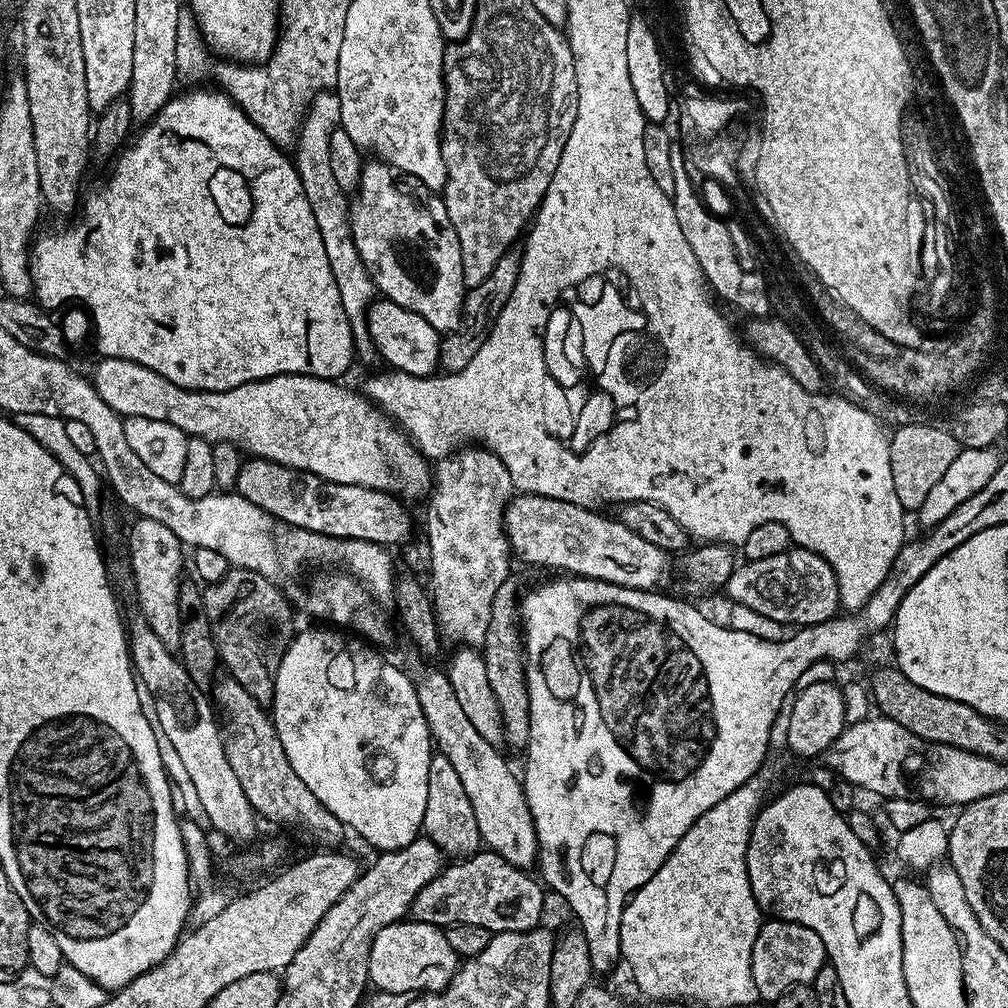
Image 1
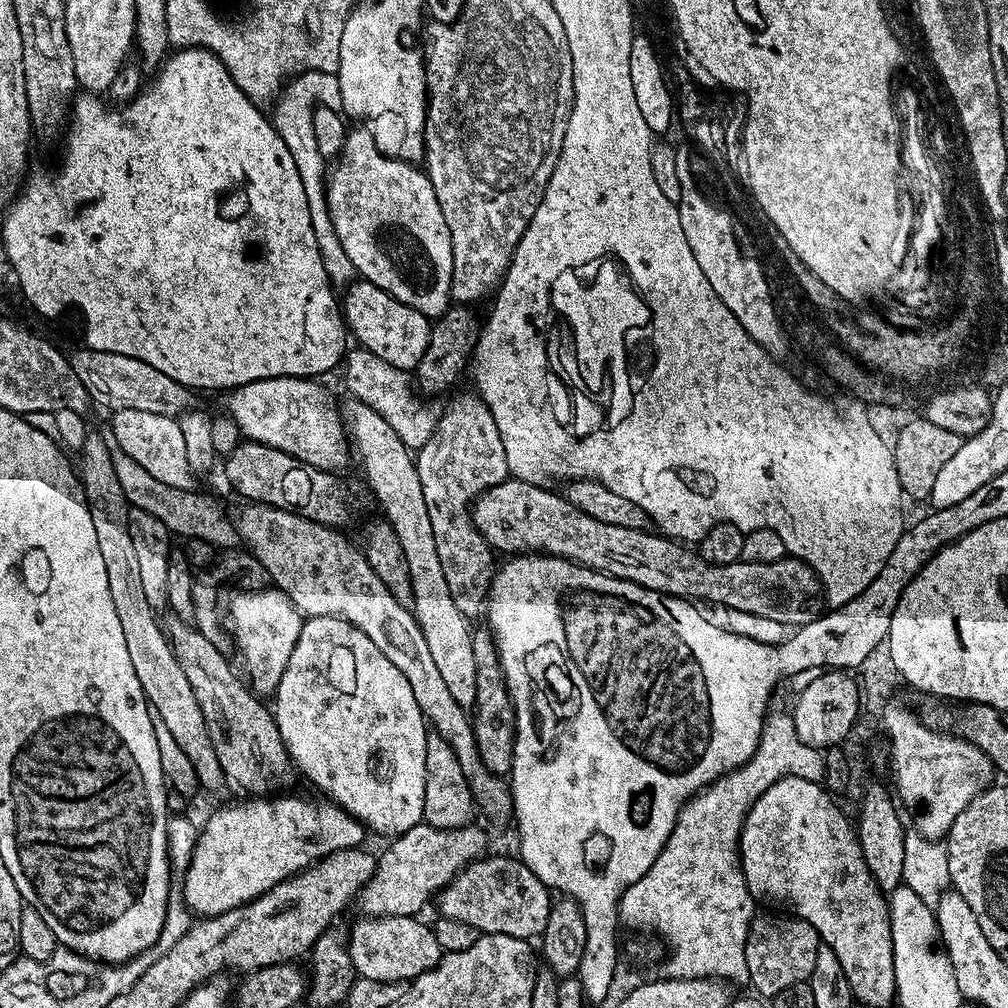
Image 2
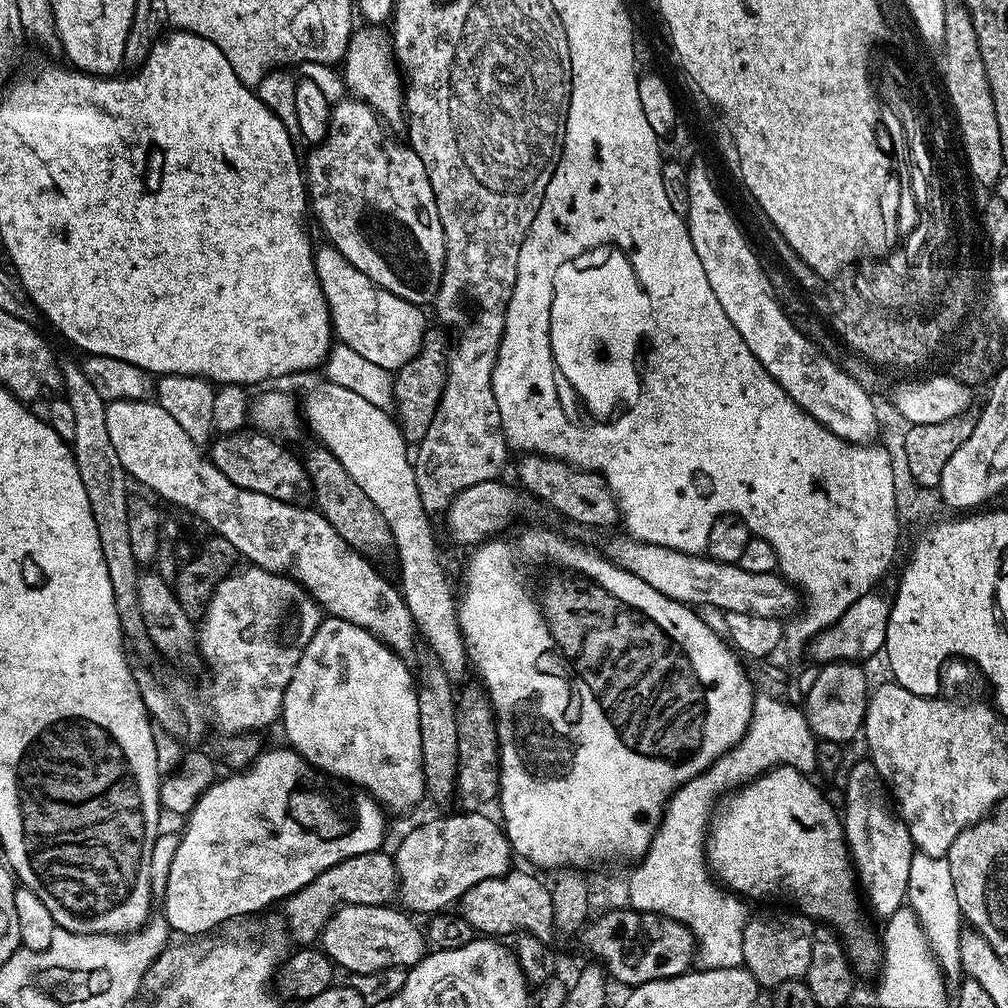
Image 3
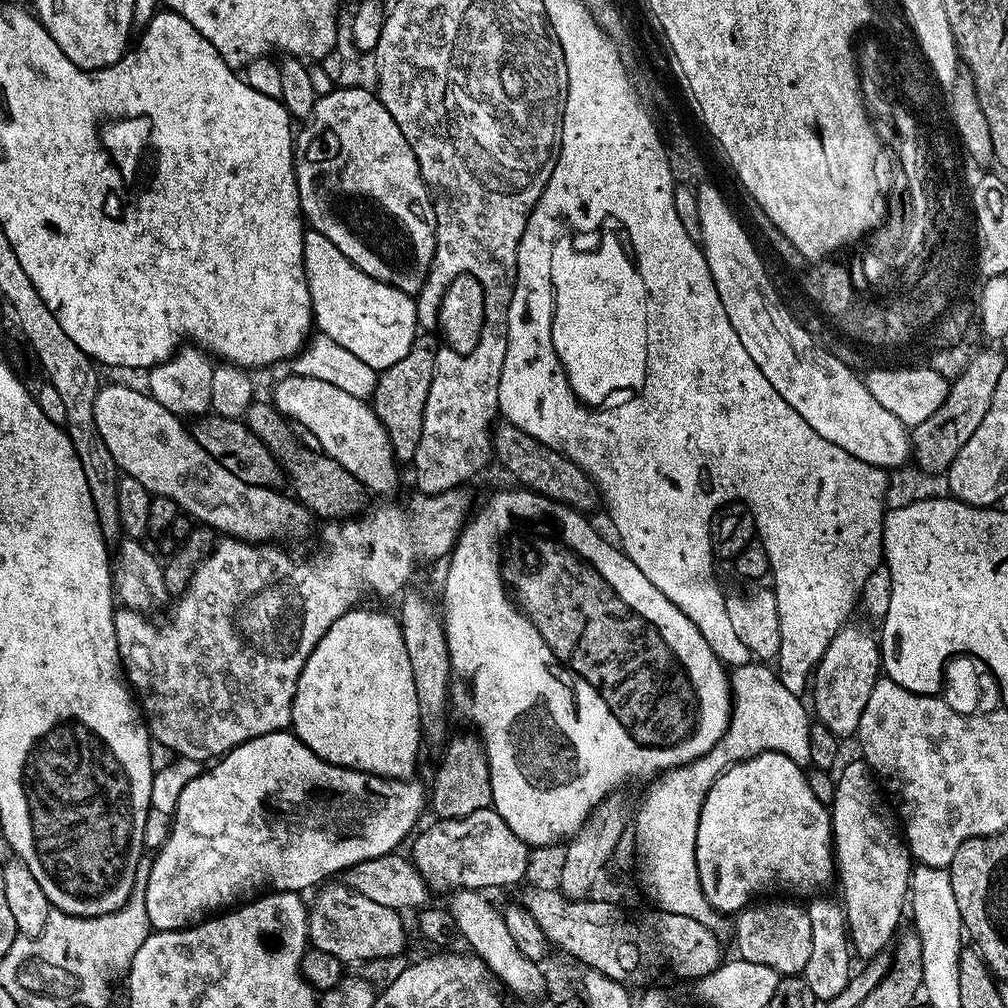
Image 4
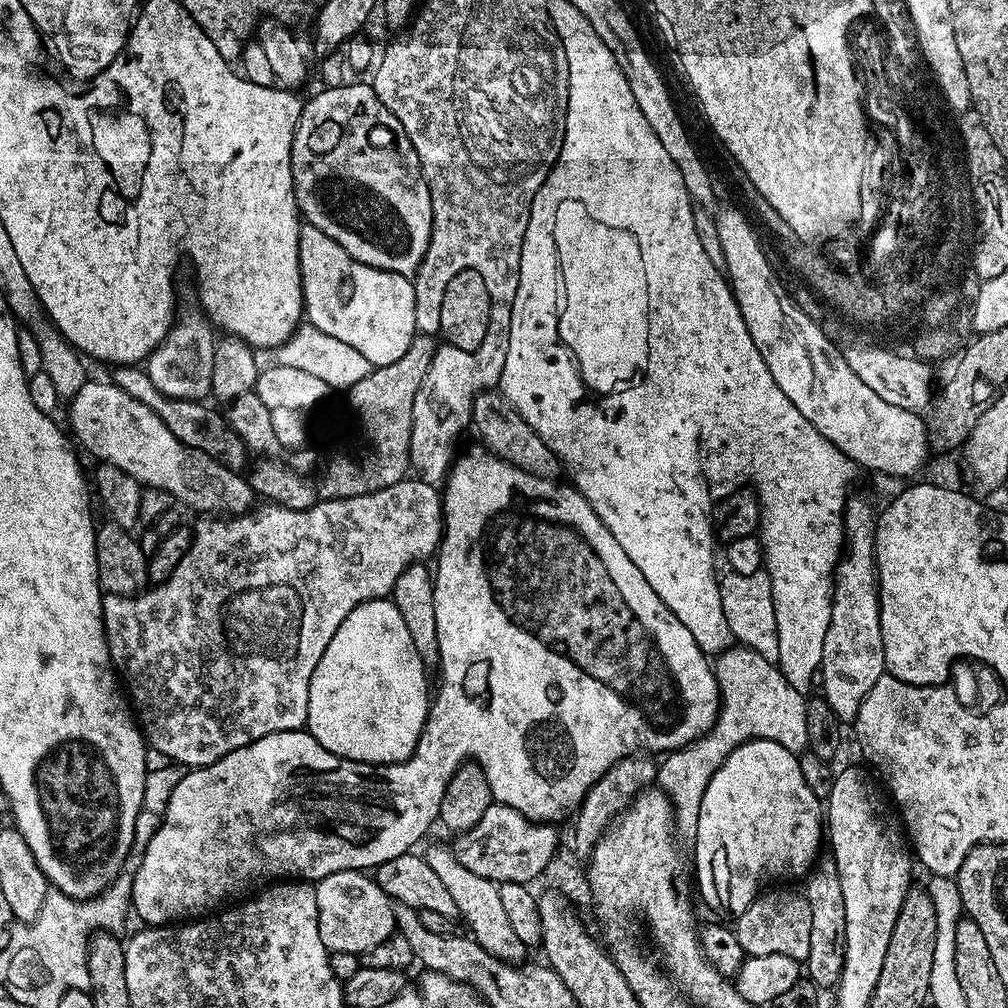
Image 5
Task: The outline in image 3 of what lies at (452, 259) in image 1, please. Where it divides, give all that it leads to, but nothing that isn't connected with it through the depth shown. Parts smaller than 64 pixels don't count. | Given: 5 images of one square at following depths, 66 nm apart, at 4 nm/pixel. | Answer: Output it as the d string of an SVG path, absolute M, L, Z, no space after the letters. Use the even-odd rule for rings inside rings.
M345 98L333 103L331 110L328 137L311 149L308 160L306 156L306 187L315 223L317 220L321 230L332 239L331 247L338 249L379 288L390 290L390 294L398 294L398 298L411 304L431 305L442 282L446 238L422 158L407 143L391 140L376 111L363 100Z

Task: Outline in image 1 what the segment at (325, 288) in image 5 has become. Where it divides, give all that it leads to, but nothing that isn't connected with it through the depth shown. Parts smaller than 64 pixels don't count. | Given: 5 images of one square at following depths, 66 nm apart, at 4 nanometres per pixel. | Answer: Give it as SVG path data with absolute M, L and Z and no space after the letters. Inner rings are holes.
M376 298L372 300L370 305L368 324L373 346L376 347L379 359L385 360L388 363L385 365L389 369L415 376L430 376L437 371L442 336L441 333L434 330L434 326L430 326L430 322L426 322L426 318L414 314L414 310L406 310L402 306L398 306L393 300Z

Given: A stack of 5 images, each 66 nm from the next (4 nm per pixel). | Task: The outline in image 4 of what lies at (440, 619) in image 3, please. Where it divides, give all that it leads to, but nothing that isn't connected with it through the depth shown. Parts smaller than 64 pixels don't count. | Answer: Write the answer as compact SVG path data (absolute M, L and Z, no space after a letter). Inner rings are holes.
M285 374L277 382L270 400L281 416L297 425L300 423L313 436L311 439L320 451L330 454L334 462L350 470L350 474L354 474L357 482L363 484L369 493L395 490L401 469L390 438L368 400L354 398L354 394L346 394L346 390L330 386L330 382L291 374Z

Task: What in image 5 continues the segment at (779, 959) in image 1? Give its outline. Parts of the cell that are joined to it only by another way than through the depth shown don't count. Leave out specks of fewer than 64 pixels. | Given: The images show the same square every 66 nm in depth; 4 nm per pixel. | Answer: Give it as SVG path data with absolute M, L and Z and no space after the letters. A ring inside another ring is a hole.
M761 891L746 911L734 920L734 931L738 938L738 946L742 946L745 957L762 954L786 954L786 958L794 958L797 962L807 961L810 952L810 908L801 893Z

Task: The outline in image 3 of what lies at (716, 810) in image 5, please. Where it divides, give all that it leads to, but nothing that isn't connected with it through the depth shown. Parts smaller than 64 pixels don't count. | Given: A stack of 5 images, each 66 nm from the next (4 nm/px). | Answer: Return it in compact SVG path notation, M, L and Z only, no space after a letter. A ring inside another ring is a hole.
M781 766L737 787L719 805L708 833L706 855L709 869L725 889L741 897L784 895L786 899L793 900L797 904L793 905L813 921L834 926L843 939L848 959L857 973L875 973L882 963L882 944L877 933L875 936L863 924L865 909L862 907L852 857L848 854L848 844L844 841L841 817L837 809L827 802L823 791L816 789L808 780L811 779L805 773Z

